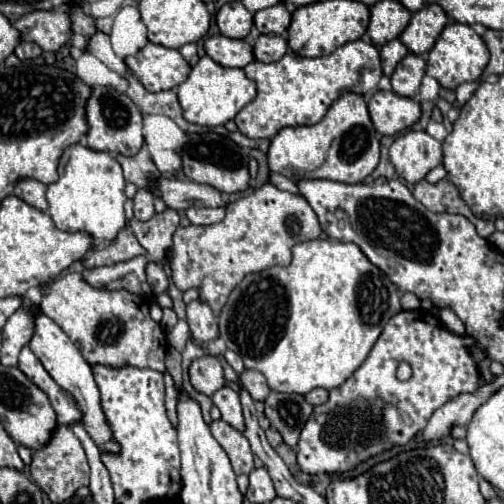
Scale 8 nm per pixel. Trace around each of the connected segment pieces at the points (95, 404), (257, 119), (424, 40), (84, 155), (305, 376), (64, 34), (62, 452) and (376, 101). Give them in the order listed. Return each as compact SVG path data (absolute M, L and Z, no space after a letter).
M33 305L31 311L37 313L37 315L35 315L35 331L33 331L33 337L31 337L31 341L29 341L31 351L33 351L33 353L37 355L37 359L43 363L43 367L45 367L47 373L55 379L55 383L61 385L67 393L71 393L73 399L79 403L79 407L81 407L81 411L83 411L85 429L87 429L87 433L91 435L91 439L97 443L97 447L103 449L103 451L117 453L117 451L119 451L119 445L111 439L111 431L109 431L109 425L107 425L105 415L103 415L103 409L101 409L99 389L97 389L97 385L95 385L91 365L81 357L81 351L69 341L69 337L63 333L63 329L61 329L53 319L49 319L47 315L43 315L37 305Z
M361 39L345 43L325 57L307 59L293 51L287 51L283 59L275 63L251 61L243 67L243 71L251 81L255 81L257 97L237 113L235 123L239 131L251 139L271 139L283 127L315 125L319 119L323 119L329 105L339 95L351 93L353 89L357 95L365 95L373 91L383 77L377 47Z
M429 5L421 11L415 11L411 15L409 25L405 27L405 31L401 33L401 43L405 43L409 47L409 51L417 53L425 53L429 51L439 33L443 31L443 27L449 23L445 11L439 5Z
M79 143L65 149L61 163L59 163L59 179L47 187L49 215L51 215L53 223L57 225L57 229L71 231L71 233L81 231L81 233L91 235L97 241L111 241L113 243L117 233L125 227L125 211L123 211L125 201L127 201L127 195L125 195L123 171L121 171L121 165L117 163L117 159L111 153L93 151L93 149L83 147Z
M315 239L315 241L305 241L305 243L297 243L293 247L293 261L291 265L287 267L269 267L261 273L253 273L253 275L247 275L229 295L229 301L227 305L223 307L221 315L219 315L219 333L221 333L221 339L225 341L225 345L229 349L233 349L235 353L239 353L243 357L243 363L247 369L255 369L255 371L261 371L267 379L267 385L273 389L273 391L279 391L279 393L297 393L297 395L305 395L317 387L323 387L323 389L333 389L333 387L339 387L345 379L349 379L355 369L365 361L365 357L369 355L371 347L375 345L377 337L381 335L383 327L387 325L387 321L401 311L401 305L399 305L399 291L397 287L389 281L389 277L385 277L367 257L365 253L361 253L361 249L355 245L355 243L343 243L343 241L335 241L335 239Z
M63 9L33 11L13 23L21 31L23 41L37 43L43 51L61 49L73 35L69 13Z
M65 425L55 427L51 439L43 447L33 451L29 473L31 473L33 481L49 495L49 499L53 503L63 503L79 487L89 485L89 463L87 463L85 451L83 451L79 439L73 435L73 431L69 427L65 427Z
M375 91L367 99L369 117L381 135L395 135L409 129L419 117L421 107L409 97L401 97L393 91Z

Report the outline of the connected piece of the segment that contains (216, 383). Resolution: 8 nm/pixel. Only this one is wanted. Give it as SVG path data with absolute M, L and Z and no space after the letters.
M203 355L201 359L193 361L189 375L191 375L193 387L205 395L213 395L217 389L221 389L225 385L223 367L221 367L219 359L215 359L211 355Z

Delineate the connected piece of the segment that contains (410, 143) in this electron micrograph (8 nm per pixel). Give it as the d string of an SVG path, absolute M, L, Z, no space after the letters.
M407 131L389 147L389 159L397 175L407 183L417 183L441 163L441 143L425 131Z

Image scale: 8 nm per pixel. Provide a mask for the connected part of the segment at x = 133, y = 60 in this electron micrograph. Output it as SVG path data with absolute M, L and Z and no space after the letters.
M147 43L137 55L129 55L125 65L149 91L165 91L181 85L191 67L177 49Z

